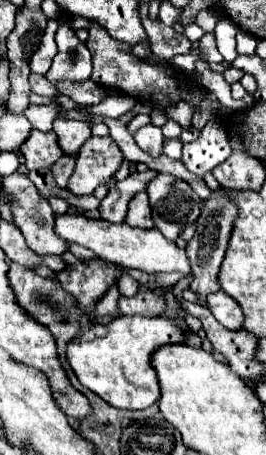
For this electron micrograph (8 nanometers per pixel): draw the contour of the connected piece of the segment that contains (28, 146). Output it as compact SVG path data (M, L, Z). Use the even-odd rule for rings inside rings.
M32 130L30 138L22 144L20 152L26 158L28 170L40 170L40 168L52 168L52 164L64 156L62 148L58 146L56 134L50 132L40 132Z

